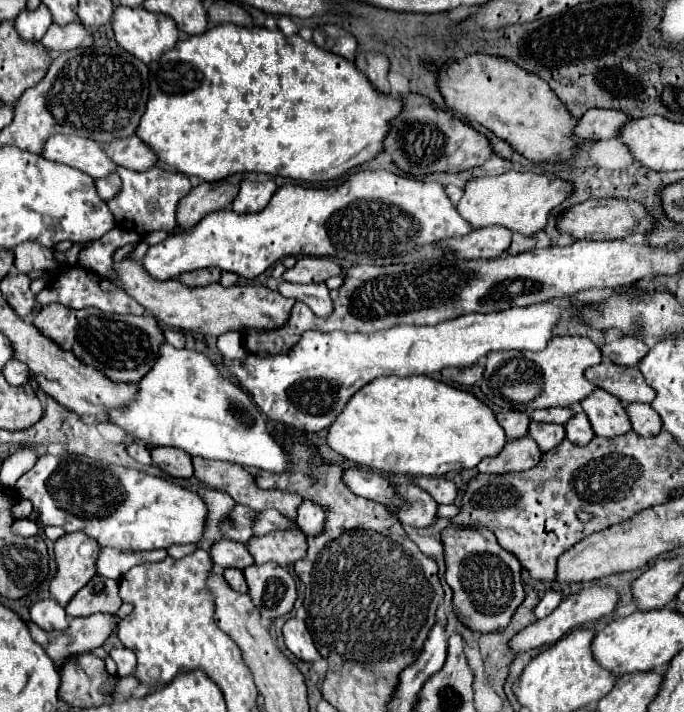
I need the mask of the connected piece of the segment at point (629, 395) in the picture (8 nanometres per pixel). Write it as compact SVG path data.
M608 359L586 369L586 379L596 387L616 395L622 403L650 403L656 395L656 391L652 391L652 387L648 387L644 381L638 367L620 367Z

